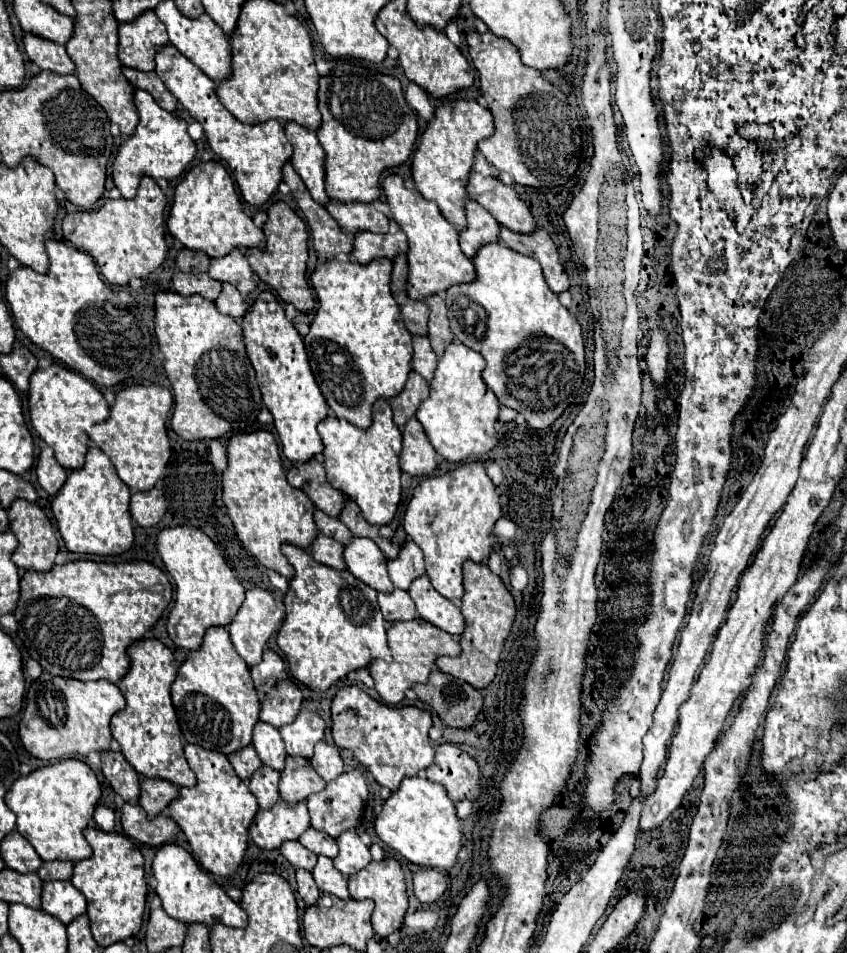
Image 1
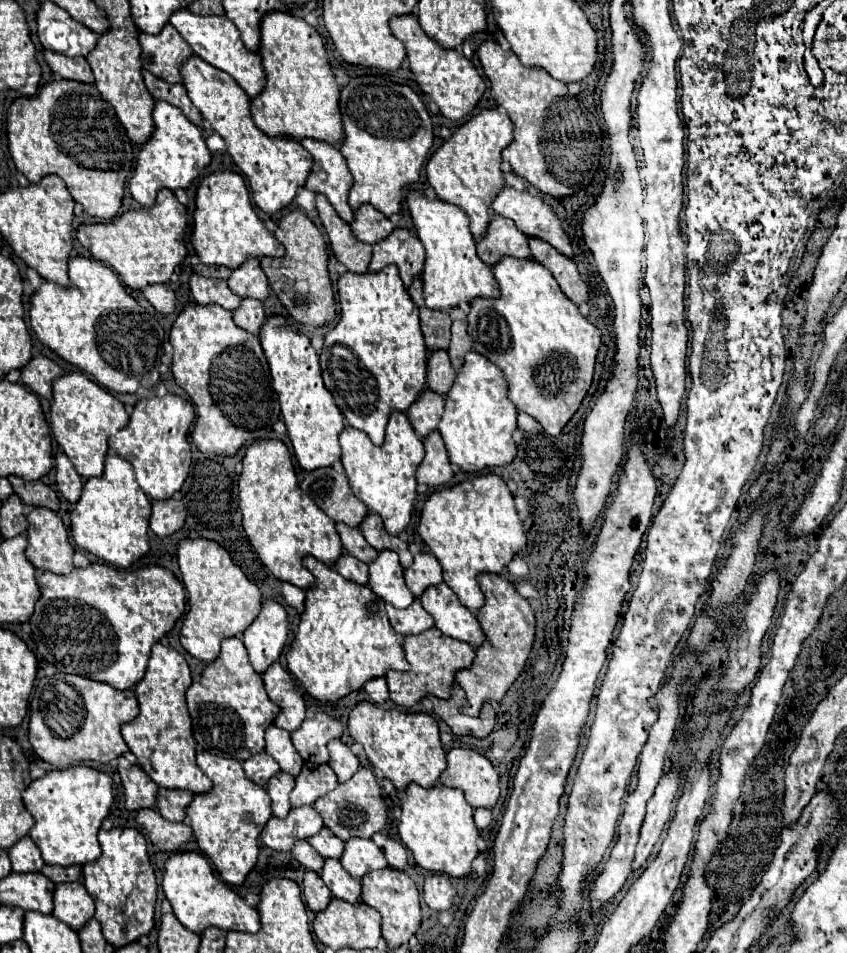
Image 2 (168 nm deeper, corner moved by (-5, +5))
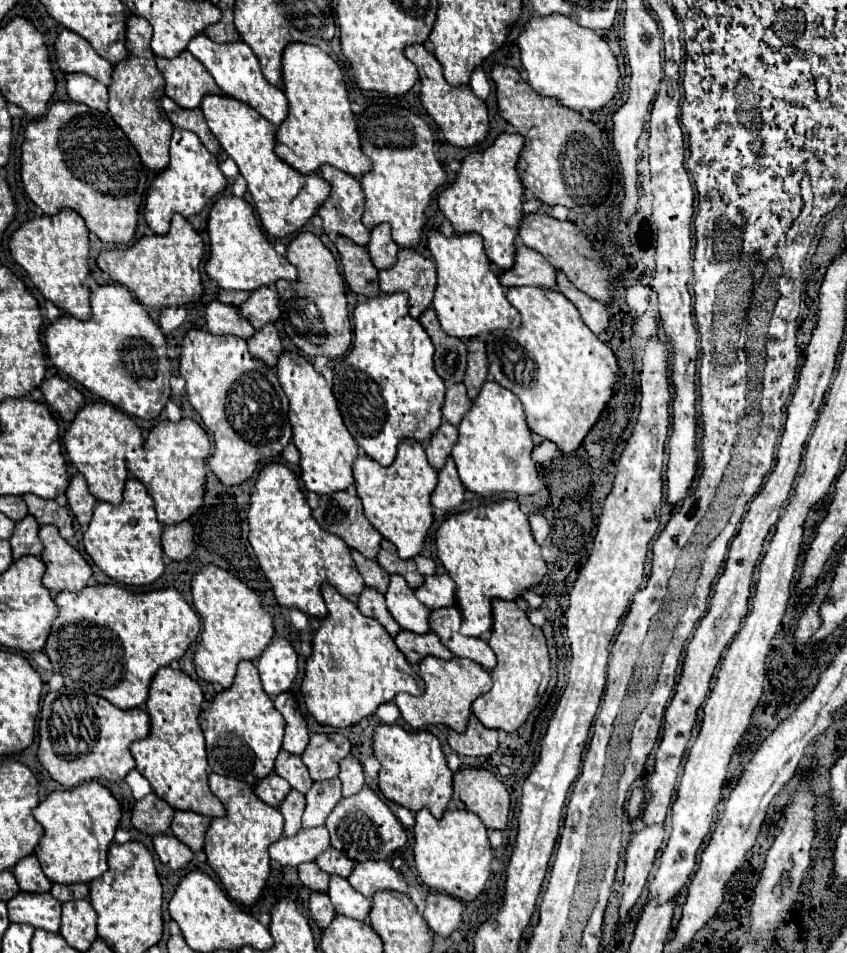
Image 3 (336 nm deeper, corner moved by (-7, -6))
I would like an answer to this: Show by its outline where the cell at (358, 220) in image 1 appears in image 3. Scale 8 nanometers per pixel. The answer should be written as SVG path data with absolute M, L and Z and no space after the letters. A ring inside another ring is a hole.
M381 223L375 229L371 229L371 241L367 245L367 251L371 255L373 265L379 271L393 267L393 263L397 259L399 245L391 239L391 225Z

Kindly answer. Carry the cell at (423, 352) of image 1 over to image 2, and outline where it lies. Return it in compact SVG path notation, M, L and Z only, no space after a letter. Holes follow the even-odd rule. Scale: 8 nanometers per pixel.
M445 350L431 352L427 358L427 386L443 396L453 380L455 380L455 370L449 362L447 352Z

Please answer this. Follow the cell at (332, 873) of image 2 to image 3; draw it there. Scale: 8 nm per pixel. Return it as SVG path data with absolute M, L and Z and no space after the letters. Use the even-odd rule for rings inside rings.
M333 875L329 883L329 897L339 915L345 915L357 921L367 921L371 911L371 899L355 891L347 879Z

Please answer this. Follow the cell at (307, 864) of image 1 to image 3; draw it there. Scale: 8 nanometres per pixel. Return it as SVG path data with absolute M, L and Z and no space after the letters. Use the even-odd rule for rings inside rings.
M313 861L311 863L301 863L297 867L299 871L299 879L301 883L311 889L311 891L319 891L319 893L325 893L327 887L329 887L329 875L323 873Z

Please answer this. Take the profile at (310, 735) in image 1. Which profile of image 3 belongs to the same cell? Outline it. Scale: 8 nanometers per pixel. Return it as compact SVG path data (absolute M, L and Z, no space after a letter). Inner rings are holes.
M315 733L311 735L309 747L301 755L301 759L309 769L313 781L325 781L339 775L339 761L349 753L351 753L351 743L343 735Z

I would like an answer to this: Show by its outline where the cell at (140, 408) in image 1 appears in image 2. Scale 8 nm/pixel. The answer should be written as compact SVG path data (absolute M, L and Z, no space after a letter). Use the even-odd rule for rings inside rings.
M167 394L163 398L155 396L139 400L131 412L129 424L109 436L109 448L135 468L137 482L149 498L165 500L181 490L191 466L191 446L187 442L187 434L193 418L195 410L187 400L175 394Z

